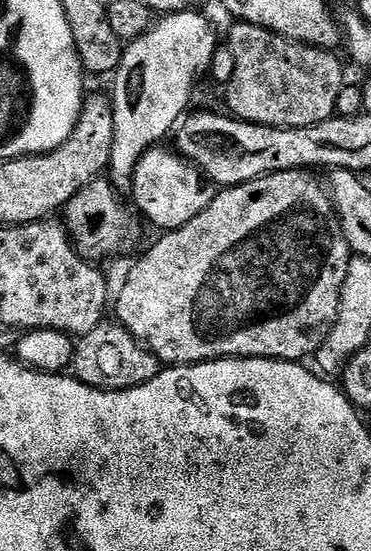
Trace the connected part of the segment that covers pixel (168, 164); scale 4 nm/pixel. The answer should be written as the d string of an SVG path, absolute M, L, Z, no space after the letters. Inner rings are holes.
M164 149L147 150L142 160L138 160L138 168L134 172L130 191L135 209L147 221L149 218L160 232L177 230L182 228L182 224L190 224L190 220L194 220L198 212L205 210L214 197L213 191L207 190L209 187L206 185L204 175L188 159L181 158L175 149Z

